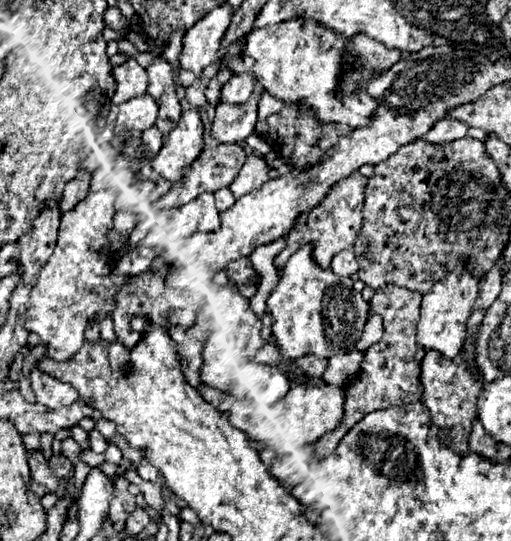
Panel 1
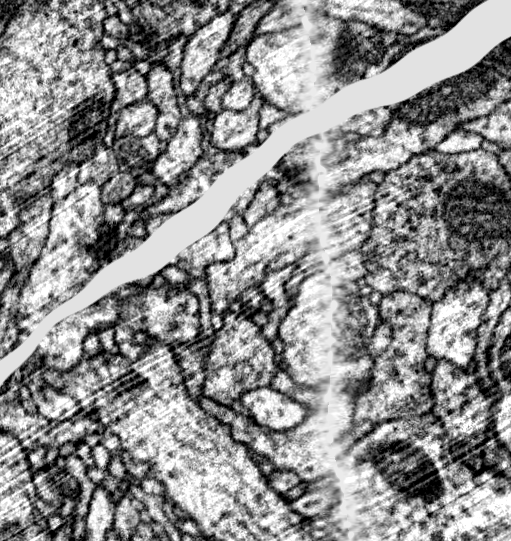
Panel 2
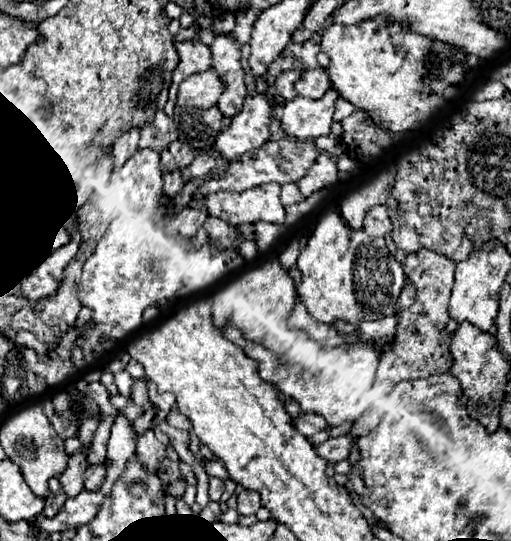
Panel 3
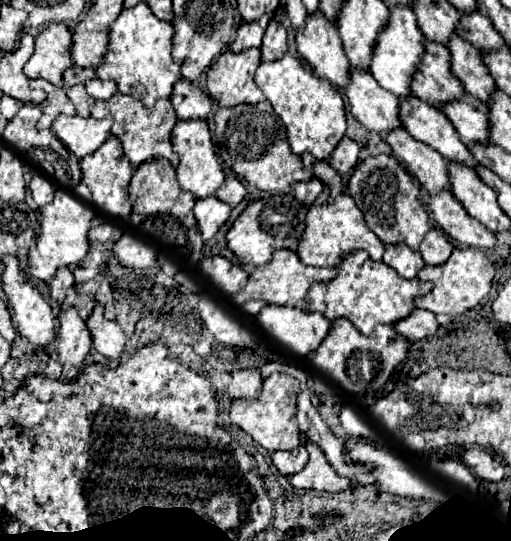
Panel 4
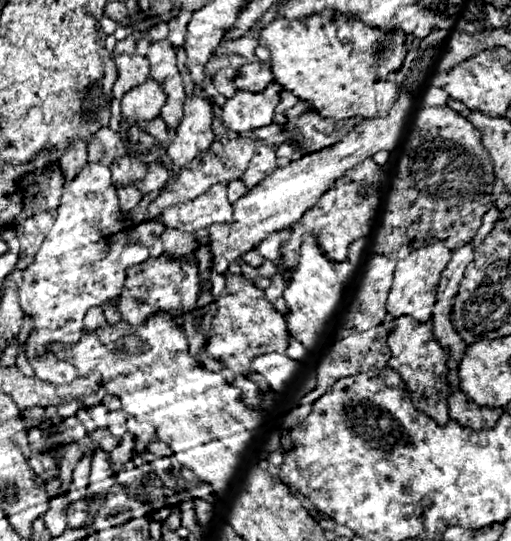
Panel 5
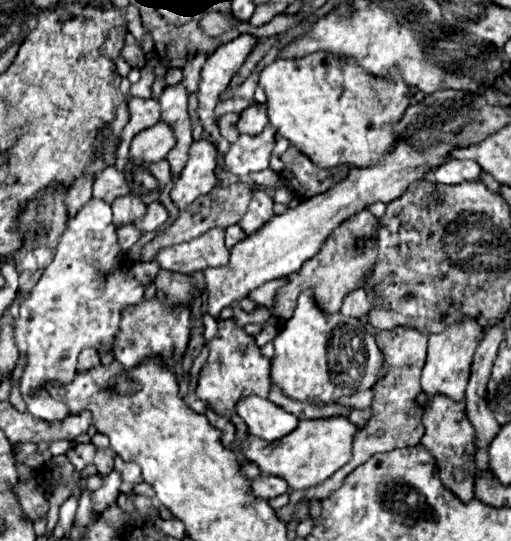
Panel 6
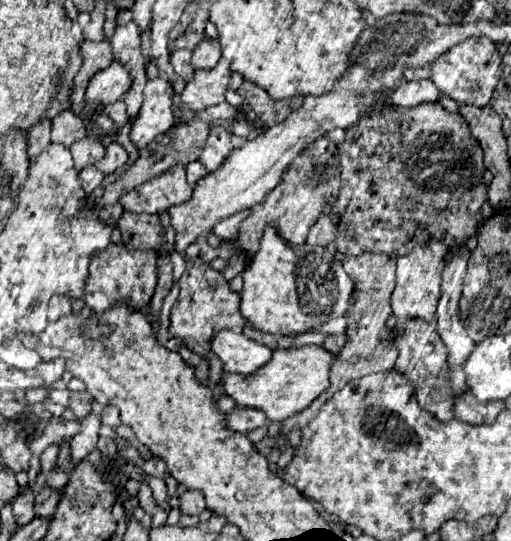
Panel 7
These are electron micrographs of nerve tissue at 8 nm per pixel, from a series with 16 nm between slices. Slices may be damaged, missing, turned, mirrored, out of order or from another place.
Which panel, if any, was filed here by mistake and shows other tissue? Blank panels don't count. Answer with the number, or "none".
4

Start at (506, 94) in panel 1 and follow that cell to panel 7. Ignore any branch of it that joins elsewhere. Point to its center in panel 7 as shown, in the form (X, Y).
(469, 73)

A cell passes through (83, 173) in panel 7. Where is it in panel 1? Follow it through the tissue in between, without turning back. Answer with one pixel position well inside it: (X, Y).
(125, 222)

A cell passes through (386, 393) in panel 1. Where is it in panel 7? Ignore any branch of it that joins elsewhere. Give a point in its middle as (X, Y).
(371, 349)

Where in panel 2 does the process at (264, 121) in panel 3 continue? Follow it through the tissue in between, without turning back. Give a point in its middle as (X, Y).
(184, 150)

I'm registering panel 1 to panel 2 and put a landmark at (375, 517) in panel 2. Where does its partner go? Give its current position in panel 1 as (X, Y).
(363, 505)

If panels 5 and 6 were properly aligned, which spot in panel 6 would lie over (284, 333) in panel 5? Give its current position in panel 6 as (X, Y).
(268, 377)

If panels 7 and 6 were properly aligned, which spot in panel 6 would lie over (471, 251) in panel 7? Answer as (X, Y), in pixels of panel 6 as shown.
(504, 334)

